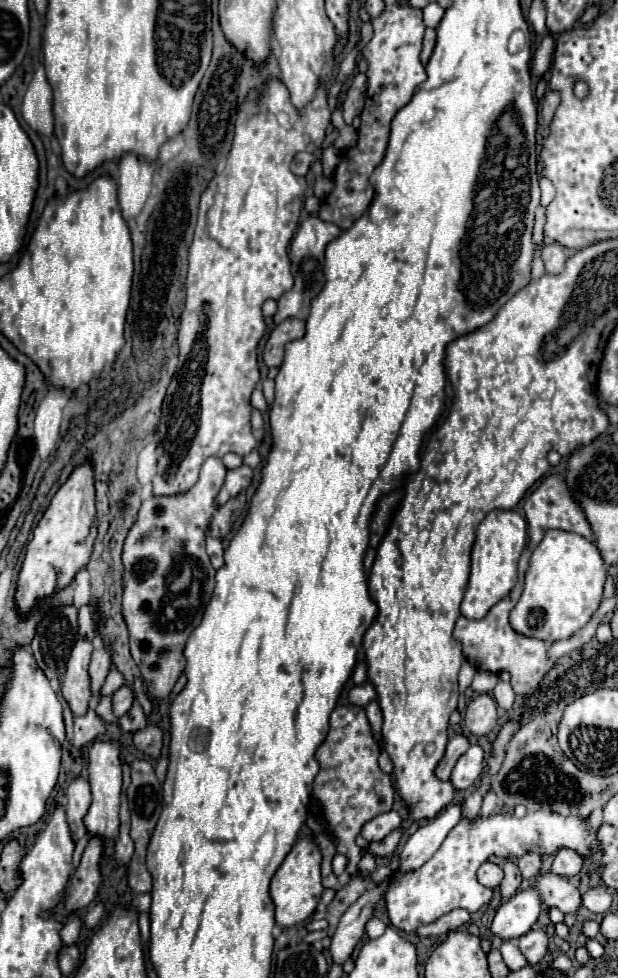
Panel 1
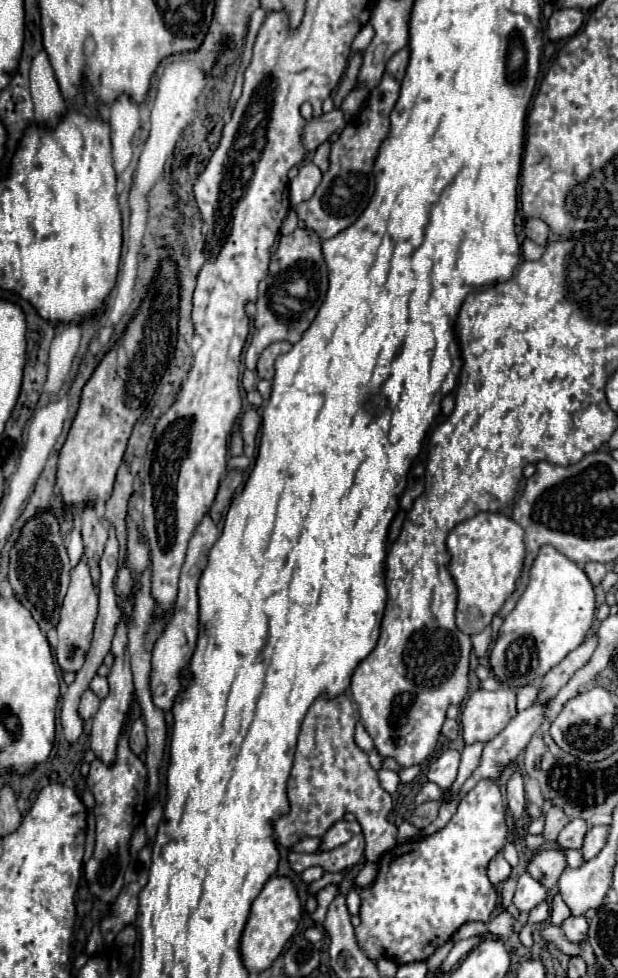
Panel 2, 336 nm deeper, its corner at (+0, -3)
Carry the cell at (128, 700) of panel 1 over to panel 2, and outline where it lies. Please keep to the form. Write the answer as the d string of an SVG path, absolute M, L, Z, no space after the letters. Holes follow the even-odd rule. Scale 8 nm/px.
M95 675L89 687L99 695L99 699L105 699L105 695L109 695L109 683L107 683L107 679L105 679L105 677Z

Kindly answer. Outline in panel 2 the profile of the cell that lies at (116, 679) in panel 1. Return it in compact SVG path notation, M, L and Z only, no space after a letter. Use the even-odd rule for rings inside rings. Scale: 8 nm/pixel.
M83 507L83 511L79 513L79 519L81 519L81 537L85 545L85 561L89 563L91 577L97 587L97 579L101 577L99 559L107 541L107 525L95 517L93 507Z

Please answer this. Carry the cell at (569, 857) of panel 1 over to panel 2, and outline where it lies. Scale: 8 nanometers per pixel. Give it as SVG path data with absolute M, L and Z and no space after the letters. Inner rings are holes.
M573 819L567 823L567 827L559 833L557 845L561 849L581 849L583 847L583 839L587 833L587 823L583 819Z

